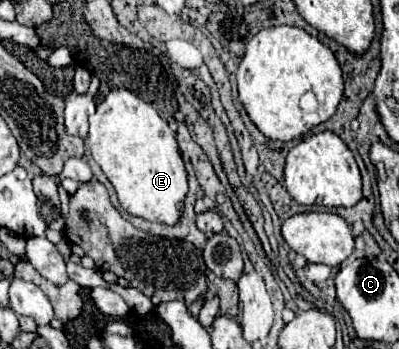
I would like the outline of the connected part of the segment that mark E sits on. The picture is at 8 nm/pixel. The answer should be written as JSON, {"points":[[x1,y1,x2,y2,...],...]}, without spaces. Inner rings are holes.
{"points":[[111,89,105,95,105,99,97,105,97,111,89,119,89,123,91,123,89,135,87,135,89,151,93,159,97,161,97,165,103,169,105,177,115,187,121,207,129,215,135,215,147,221,159,221,165,225,177,223,177,219,181,219,181,207,183,207,189,183,187,183,187,171,185,171,179,147,177,147,177,139,169,123,163,121,149,103,145,103,143,99,139,99,127,89]]}

